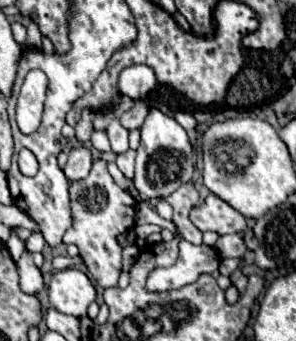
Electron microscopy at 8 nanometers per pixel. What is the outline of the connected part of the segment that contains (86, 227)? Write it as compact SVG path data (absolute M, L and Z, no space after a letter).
M94 160L88 178L70 186L70 200L74 224L64 234L64 244L78 246L88 272L102 288L116 286L122 272L122 246L118 242L118 236L134 228L136 200L112 180L104 160Z

